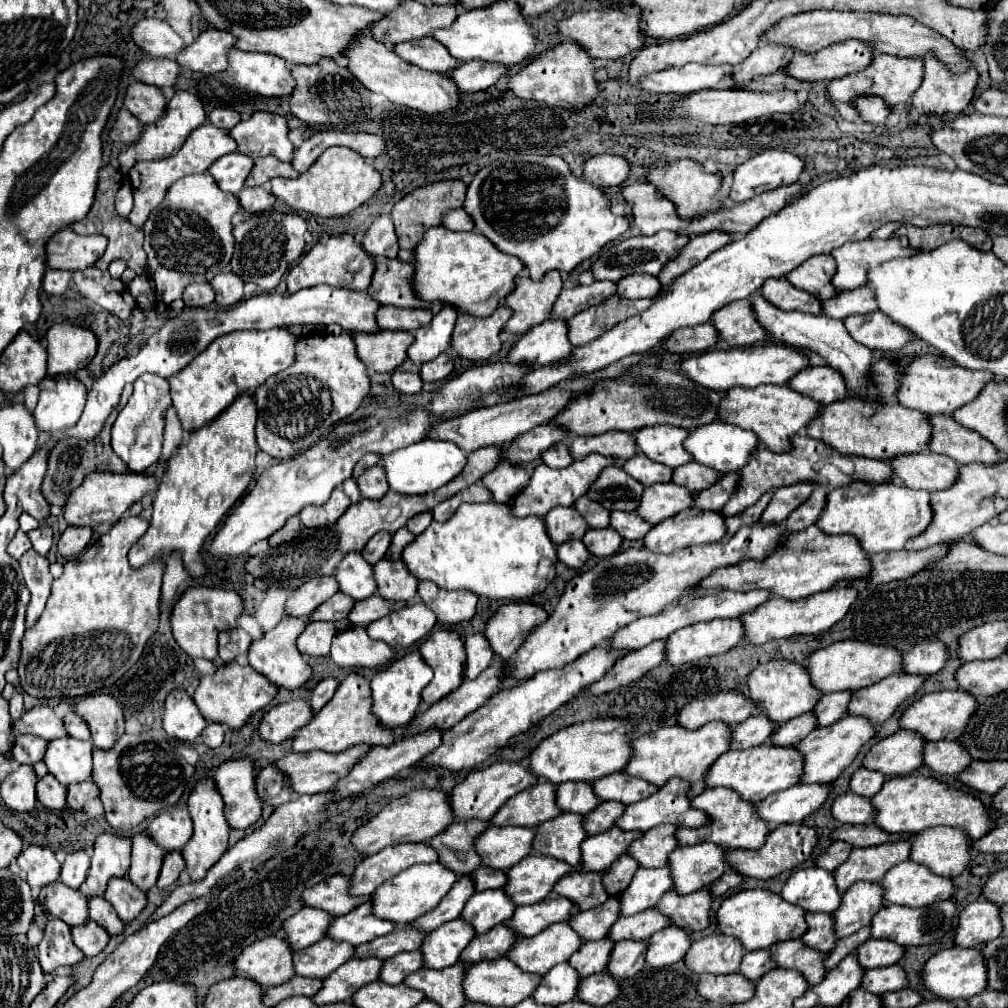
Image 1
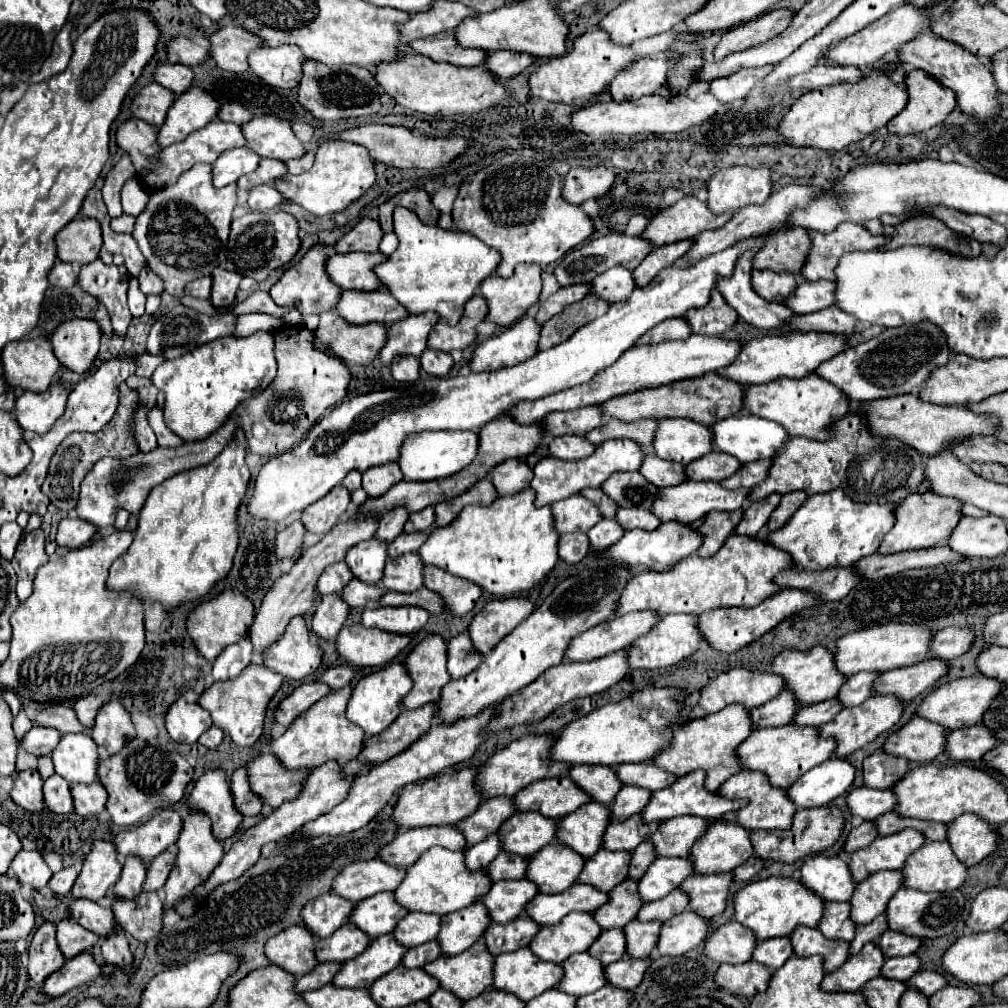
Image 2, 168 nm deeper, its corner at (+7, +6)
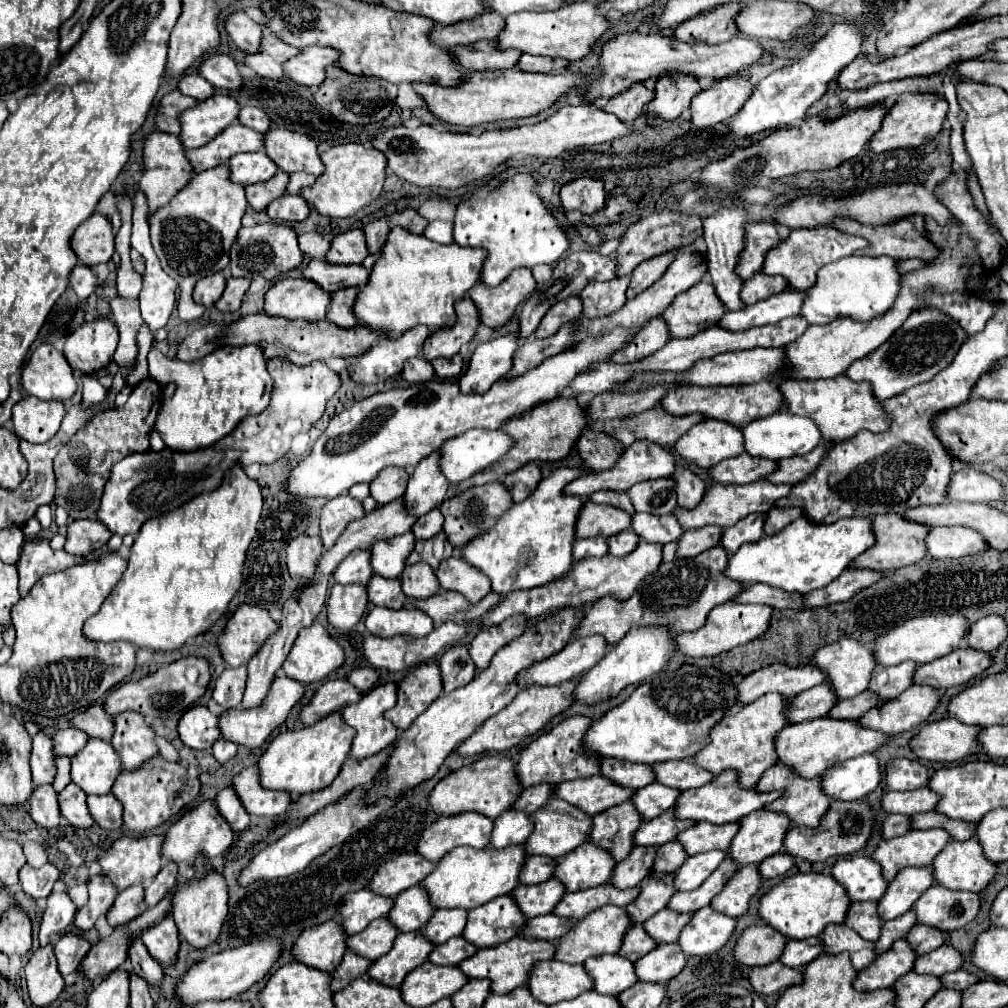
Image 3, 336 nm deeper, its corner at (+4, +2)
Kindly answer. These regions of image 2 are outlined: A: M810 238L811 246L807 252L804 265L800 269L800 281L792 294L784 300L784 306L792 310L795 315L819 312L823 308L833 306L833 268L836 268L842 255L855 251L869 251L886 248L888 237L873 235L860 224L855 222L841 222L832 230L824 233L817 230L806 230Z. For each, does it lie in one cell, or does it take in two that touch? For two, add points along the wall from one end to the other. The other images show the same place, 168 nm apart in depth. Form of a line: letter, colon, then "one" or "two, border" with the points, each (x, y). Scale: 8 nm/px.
A: two, border (800, 280), (814, 281), (827, 279), (832, 281)

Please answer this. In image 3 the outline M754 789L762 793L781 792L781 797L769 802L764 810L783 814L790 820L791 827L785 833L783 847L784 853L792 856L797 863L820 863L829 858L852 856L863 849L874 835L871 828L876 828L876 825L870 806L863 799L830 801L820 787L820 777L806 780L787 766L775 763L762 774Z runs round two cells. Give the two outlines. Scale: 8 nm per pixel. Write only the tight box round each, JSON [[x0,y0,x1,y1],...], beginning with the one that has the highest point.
[[754,763,830,828],[784,799,876,863]]

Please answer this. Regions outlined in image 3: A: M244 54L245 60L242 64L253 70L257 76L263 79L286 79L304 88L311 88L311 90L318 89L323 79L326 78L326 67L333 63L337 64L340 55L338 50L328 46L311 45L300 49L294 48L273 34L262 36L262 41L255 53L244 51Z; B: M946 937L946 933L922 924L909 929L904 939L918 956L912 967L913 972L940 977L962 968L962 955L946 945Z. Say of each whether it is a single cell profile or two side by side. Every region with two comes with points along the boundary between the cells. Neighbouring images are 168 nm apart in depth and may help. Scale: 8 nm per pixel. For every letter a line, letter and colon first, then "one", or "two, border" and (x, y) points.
A: two, border (300, 50), (281, 66), (284, 78)
B: two, border (945, 944), (943, 943), (935, 949), (918, 956)

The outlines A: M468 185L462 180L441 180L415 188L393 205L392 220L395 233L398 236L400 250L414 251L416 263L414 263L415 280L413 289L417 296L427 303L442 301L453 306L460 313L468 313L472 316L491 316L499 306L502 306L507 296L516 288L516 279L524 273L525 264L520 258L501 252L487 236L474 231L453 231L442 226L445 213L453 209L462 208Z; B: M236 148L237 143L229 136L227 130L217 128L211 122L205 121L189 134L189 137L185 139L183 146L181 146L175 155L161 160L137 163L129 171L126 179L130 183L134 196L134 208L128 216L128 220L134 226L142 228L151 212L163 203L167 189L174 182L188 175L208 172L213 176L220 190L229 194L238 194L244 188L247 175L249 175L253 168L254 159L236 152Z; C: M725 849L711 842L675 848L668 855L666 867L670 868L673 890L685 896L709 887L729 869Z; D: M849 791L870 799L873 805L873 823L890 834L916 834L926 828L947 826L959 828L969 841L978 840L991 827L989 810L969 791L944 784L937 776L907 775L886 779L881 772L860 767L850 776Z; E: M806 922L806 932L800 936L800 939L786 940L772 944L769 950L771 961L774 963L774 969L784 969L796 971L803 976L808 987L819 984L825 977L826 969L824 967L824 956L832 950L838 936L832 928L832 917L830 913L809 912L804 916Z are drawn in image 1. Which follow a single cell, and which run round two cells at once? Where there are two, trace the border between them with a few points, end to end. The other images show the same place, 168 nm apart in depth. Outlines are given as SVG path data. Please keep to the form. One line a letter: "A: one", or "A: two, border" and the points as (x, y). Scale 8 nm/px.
A: two, border (441, 225), (432, 226), (422, 236), (414, 250)
B: two, border (235, 151), (225, 153), (215, 159), (207, 168), (208, 171)
C: one
D: two, border (886, 779), (876, 794), (869, 798)
E: two, border (800, 939), (812, 949), (825, 953)

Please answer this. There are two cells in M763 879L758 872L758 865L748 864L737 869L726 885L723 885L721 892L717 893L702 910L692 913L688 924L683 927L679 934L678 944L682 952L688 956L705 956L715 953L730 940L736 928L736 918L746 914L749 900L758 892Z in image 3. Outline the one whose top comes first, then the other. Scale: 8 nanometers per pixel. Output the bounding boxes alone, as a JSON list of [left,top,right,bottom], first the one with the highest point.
[[710,864,763,918],[678,905,736,956]]

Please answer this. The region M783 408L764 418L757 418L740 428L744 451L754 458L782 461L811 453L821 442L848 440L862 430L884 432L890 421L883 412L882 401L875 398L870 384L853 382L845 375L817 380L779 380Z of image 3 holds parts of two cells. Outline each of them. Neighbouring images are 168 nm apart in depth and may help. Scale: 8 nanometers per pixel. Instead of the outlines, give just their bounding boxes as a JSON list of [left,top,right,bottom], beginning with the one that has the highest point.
[[778,375,890,443],[740,409,823,461]]

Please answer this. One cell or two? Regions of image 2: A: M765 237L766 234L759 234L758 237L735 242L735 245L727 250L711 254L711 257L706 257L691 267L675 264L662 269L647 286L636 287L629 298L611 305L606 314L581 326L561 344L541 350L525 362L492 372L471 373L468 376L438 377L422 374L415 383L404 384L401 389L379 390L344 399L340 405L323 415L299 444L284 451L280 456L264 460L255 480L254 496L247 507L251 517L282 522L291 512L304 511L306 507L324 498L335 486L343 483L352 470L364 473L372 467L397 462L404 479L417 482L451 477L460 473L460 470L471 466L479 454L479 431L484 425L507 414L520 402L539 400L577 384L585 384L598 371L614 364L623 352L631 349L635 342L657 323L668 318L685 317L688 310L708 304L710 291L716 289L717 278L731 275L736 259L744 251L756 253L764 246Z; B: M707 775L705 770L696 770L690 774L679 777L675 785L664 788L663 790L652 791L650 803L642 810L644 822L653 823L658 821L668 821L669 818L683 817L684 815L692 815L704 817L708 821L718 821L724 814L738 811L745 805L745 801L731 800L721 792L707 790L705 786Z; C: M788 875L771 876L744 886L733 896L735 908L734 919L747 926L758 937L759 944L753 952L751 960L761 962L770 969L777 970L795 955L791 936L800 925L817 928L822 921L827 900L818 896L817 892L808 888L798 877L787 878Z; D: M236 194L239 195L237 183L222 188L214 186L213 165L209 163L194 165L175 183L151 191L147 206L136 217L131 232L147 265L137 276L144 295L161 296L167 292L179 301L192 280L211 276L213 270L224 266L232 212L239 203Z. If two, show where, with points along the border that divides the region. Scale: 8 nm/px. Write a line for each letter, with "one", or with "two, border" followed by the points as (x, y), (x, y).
A: two, border (478, 431), (474, 429), (437, 429), (412, 433), (402, 443), (397, 461)
B: one
C: two, border (788, 937), (786, 935), (776, 936), (759, 941)
D: two, border (147, 266), (162, 279), (165, 291)

